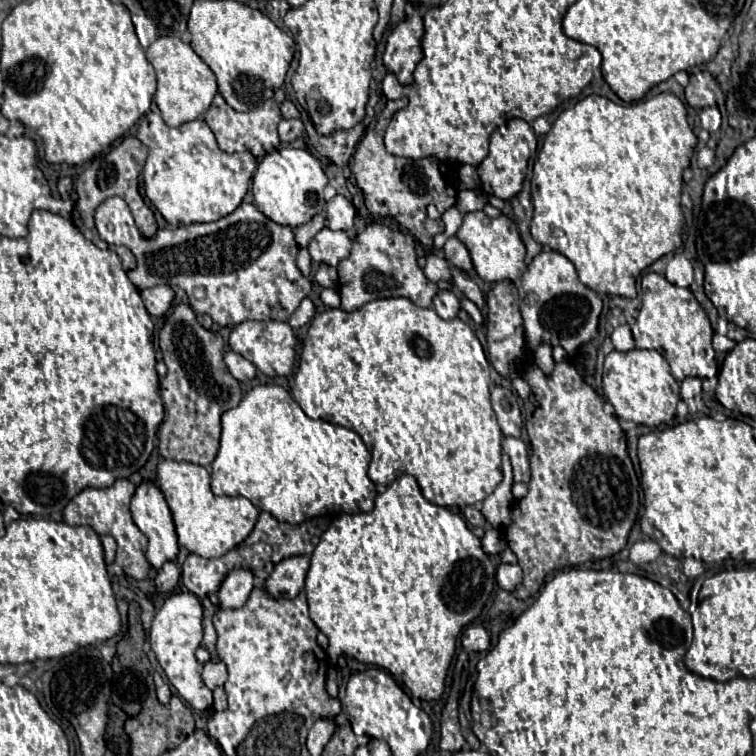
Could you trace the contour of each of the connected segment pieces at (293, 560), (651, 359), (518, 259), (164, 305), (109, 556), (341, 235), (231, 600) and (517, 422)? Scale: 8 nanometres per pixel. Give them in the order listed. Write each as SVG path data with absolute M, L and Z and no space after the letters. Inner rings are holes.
M290 556L276 564L272 576L266 580L266 588L270 596L276 598L294 598L306 580L306 572L310 568L310 556Z
M628 350L610 352L604 358L602 388L606 398L622 420L632 420L644 426L672 424L676 416L676 404L680 400L680 382L670 374L670 366L656 350Z
M468 212L464 216L464 222L458 228L456 236L466 244L468 252L472 256L474 270L484 282L516 280L516 276L520 276L520 272L526 268L524 266L526 248L524 248L524 244L520 240L516 224L506 216L488 218L484 212Z
M152 286L152 288L144 288L140 290L140 296L144 300L146 310L152 316L162 316L168 312L172 298L174 298L174 290L170 286Z
M104 534L100 540L102 540L102 546L104 546L104 558L106 558L106 564L112 564L114 554L116 554L116 540L114 540L110 534Z
M322 228L308 244L308 252L312 256L312 262L316 264L328 264L328 266L338 266L340 260L344 260L350 252L350 238L346 232L334 232L330 228Z
M232 570L218 590L222 608L242 608L254 588L254 576L250 570Z
M496 386L492 390L492 408L496 412L496 418L498 418L498 424L502 428L502 434L520 438L522 414L520 414L518 398L514 396L514 392L504 388L504 386Z

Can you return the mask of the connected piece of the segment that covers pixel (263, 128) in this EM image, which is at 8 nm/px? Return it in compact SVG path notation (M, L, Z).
M216 94L212 106L204 112L204 120L210 126L210 130L214 132L216 140L218 140L218 146L224 152L244 152L244 150L248 150L258 160L262 160L268 152L274 152L280 146L280 138L278 138L276 126L282 120L282 114L280 114L280 108L278 108L278 104L274 100L266 100L262 104L262 108L256 108L252 112L242 114L242 112L232 110L226 104L226 100L220 94Z

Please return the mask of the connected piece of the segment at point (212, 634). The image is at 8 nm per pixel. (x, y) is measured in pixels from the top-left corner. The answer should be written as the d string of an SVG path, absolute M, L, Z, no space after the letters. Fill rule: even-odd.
M204 618L204 640L202 640L202 646L206 646L212 654L212 660L218 658L216 654L216 630L214 630L214 624L212 624L212 618Z

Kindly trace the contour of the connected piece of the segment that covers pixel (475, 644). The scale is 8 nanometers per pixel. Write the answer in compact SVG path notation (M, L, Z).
M468 626L462 634L462 646L466 652L484 652L490 648L490 634L484 626Z

